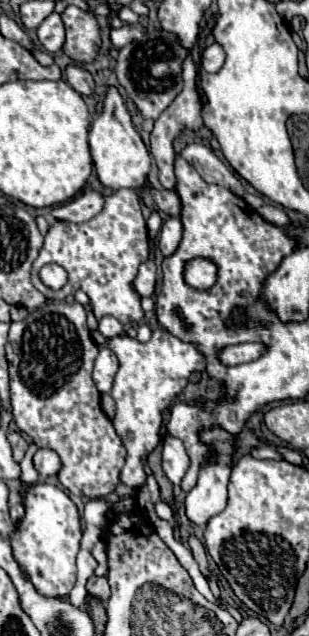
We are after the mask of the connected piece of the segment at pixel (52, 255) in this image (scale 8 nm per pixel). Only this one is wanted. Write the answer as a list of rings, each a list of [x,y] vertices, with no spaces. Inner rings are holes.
[[[118,190],[104,198],[102,212],[92,220],[82,224],[54,222],[50,226],[44,246],[32,264],[32,284],[48,300],[64,300],[68,294],[84,290],[92,302],[96,320],[110,314],[124,326],[138,324],[144,318],[144,310],[140,308],[140,296],[132,282],[138,274],[138,266],[148,258],[148,252],[148,232],[140,210],[140,200],[134,190]],[[50,262],[60,264],[68,272],[68,284],[58,292],[46,288],[38,278],[38,270]]]

